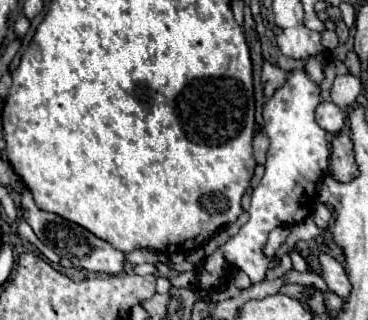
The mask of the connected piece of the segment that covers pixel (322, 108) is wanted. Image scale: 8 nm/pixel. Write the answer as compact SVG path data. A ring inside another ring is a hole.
M320 102L316 108L316 122L330 134L336 134L344 128L344 112L334 102Z

